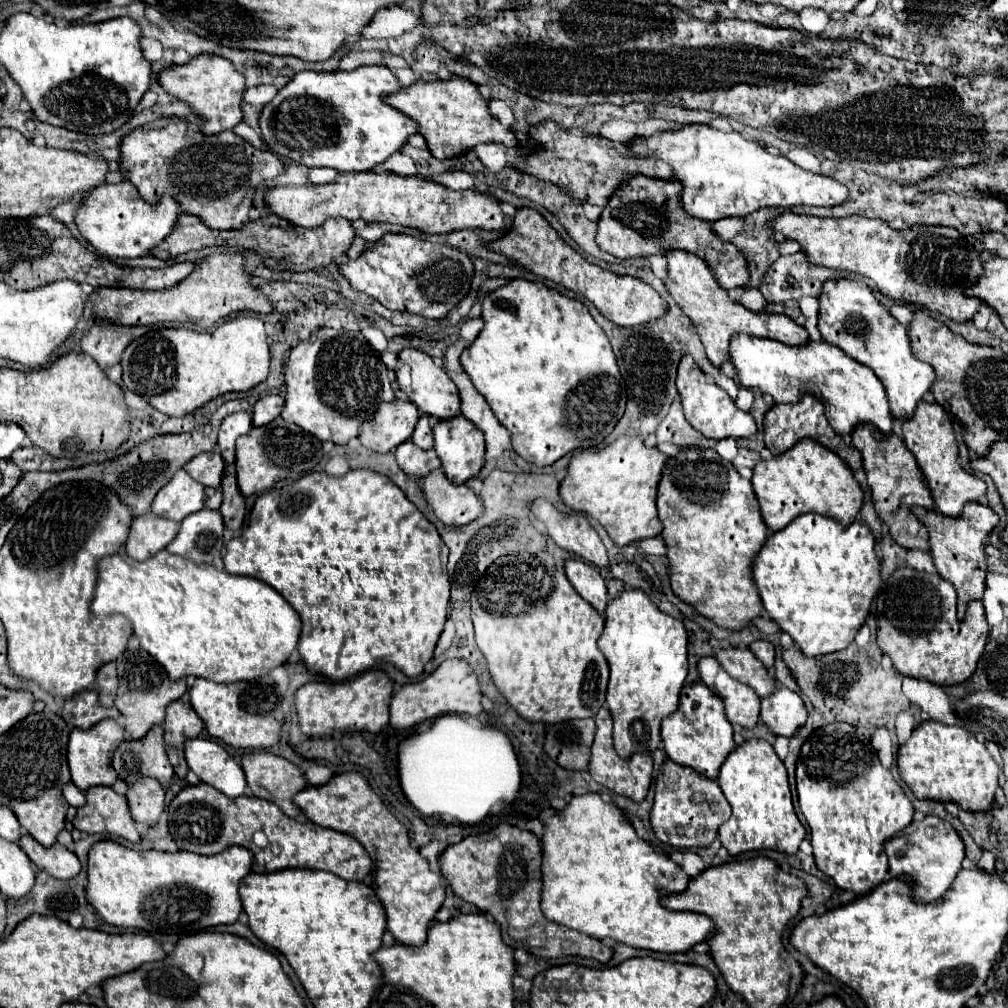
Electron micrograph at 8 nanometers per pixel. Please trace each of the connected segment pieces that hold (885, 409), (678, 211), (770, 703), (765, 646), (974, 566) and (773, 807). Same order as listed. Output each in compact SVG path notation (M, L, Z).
M735 334L729 352L729 362L735 366L739 384L745 388L759 388L763 394L769 394L775 404L795 404L805 394L811 394L825 404L825 416L831 428L841 436L851 434L857 422L871 422L883 434L891 434L891 412L883 384L867 366L855 362L837 346L813 340L801 346L787 346L769 338Z
M633 176L631 180L623 182L611 196L607 206L603 208L599 222L597 222L597 234L595 240L601 250L617 256L617 258L633 258L633 256L649 256L649 254L661 254L667 250L685 250L691 254L697 254L713 272L715 280L721 288L739 288L747 284L747 264L743 260L743 254L731 244L721 240L713 230L711 224L705 220L695 220L693 216L687 216L679 204L679 184L667 182L667 180L655 180L647 176Z
M777 684L775 692L761 700L761 720L775 736L793 738L807 722L807 708L799 694Z
M757 640L757 642L753 642L753 644L749 646L749 650L751 650L751 652L753 652L767 668L773 666L773 660L775 660L775 648L773 648L771 642L767 642L767 640Z
M977 502L965 504L963 512L957 518L943 516L943 514L935 512L933 508L919 508L919 506L911 506L911 508L913 508L911 512L919 520L923 520L923 524L929 530L929 548L931 548L931 558L933 558L935 570L941 574L941 578L949 580L955 586L958 598L957 619L961 621L967 602L979 600L983 596L985 572L987 572L983 548L989 542L989 532L999 522L999 516L989 506L983 506Z
M751 738L737 746L721 766L719 786L733 808L731 818L719 828L719 840L731 856L749 850L797 854L807 832L793 810L787 770L767 740Z

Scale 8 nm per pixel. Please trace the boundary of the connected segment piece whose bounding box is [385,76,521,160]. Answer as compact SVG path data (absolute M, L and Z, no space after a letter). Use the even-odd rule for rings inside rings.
M453 76L449 80L433 80L433 82L419 80L413 82L411 86L405 86L401 92L397 90L395 94L389 94L385 102L389 102L389 106L397 108L399 112L417 122L419 126L417 132L425 138L429 152L439 160L459 156L461 152L483 142L495 142L507 148L521 148L521 144L515 140L513 130L499 124L489 114L487 100L479 94L479 88L467 78Z

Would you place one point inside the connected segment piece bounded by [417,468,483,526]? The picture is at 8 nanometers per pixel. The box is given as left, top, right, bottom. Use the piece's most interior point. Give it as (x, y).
(456, 505)

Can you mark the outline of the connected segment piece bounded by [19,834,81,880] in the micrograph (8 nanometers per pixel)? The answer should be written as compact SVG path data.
M23 834L19 838L19 846L23 848L23 852L31 858L31 862L39 870L43 870L55 878L69 880L71 876L77 876L81 870L77 856L73 852L69 852L63 844L43 846L35 838L31 838L29 834Z

